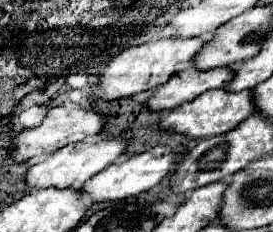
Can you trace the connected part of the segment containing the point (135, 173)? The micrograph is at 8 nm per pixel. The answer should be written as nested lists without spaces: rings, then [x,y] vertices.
[[[158,145],[152,147],[150,151],[144,151],[140,155],[132,155],[122,163],[114,163],[106,169],[102,169],[98,175],[94,175],[92,179],[88,179],[80,191],[82,195],[88,195],[92,203],[104,203],[104,201],[122,201],[128,197],[136,197],[138,193],[144,193],[148,189],[152,189],[154,185],[158,185],[176,165],[174,153],[168,151],[166,145]]]

